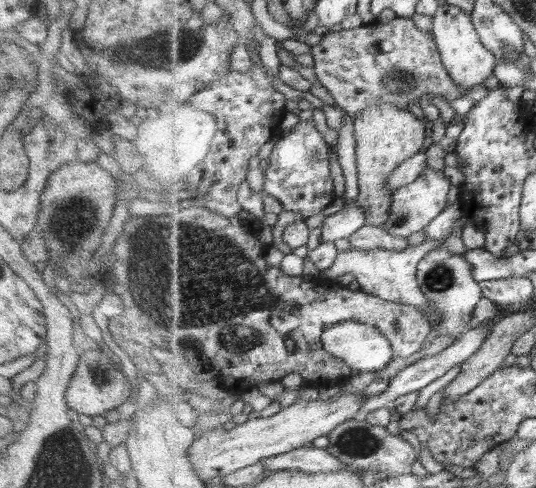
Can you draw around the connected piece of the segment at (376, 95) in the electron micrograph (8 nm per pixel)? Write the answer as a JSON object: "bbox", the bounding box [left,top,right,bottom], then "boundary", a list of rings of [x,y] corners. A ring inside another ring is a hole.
{"bbox":[311,16,464,115],"boundary":[[[396,16],[386,24],[374,20],[367,25],[361,24],[353,29],[341,29],[337,32],[326,31],[324,39],[311,48],[311,54],[314,58],[314,72],[317,79],[345,114],[357,115],[370,106],[386,102],[409,110],[411,104],[422,107],[427,101],[435,103],[437,96],[441,96],[440,98],[445,101],[464,96],[442,62],[442,54],[438,50],[433,33],[420,29],[412,18]],[[425,94],[431,94],[434,99],[428,99]]]}

